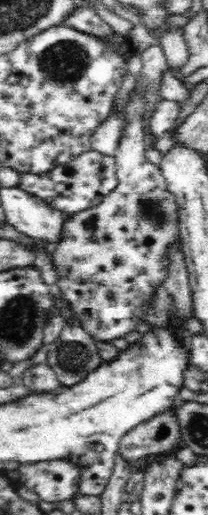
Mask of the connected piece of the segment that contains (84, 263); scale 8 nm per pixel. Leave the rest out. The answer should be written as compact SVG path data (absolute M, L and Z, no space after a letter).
M135 98L131 106L132 123L126 128L113 155L117 163L117 184L96 205L70 214L62 222L51 253L58 278L56 289L70 301L73 311L81 318L80 326L102 346L136 331L138 323L146 319L148 309L155 305L156 291L170 276L170 251L181 243L180 206L176 194L168 189L159 164L147 156L149 147L146 146L144 124L136 119L142 110L143 103Z

